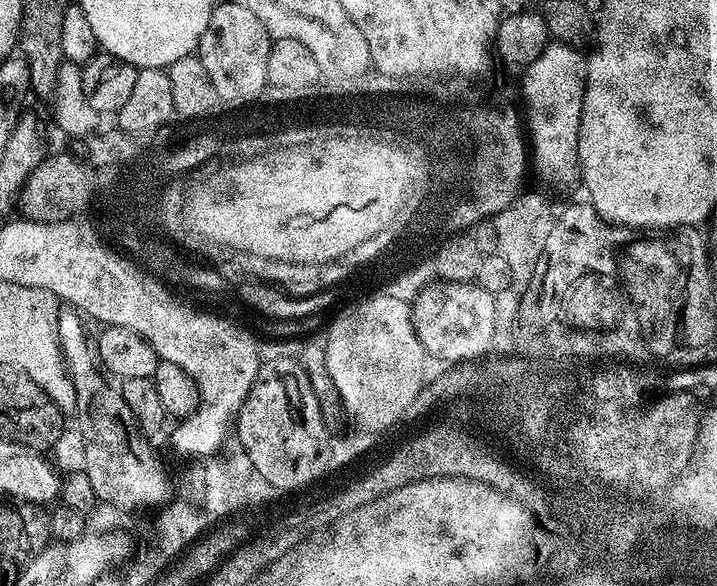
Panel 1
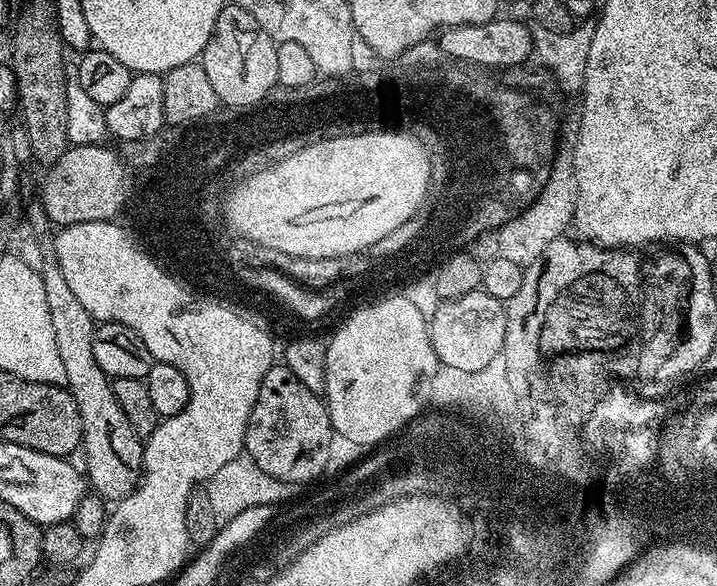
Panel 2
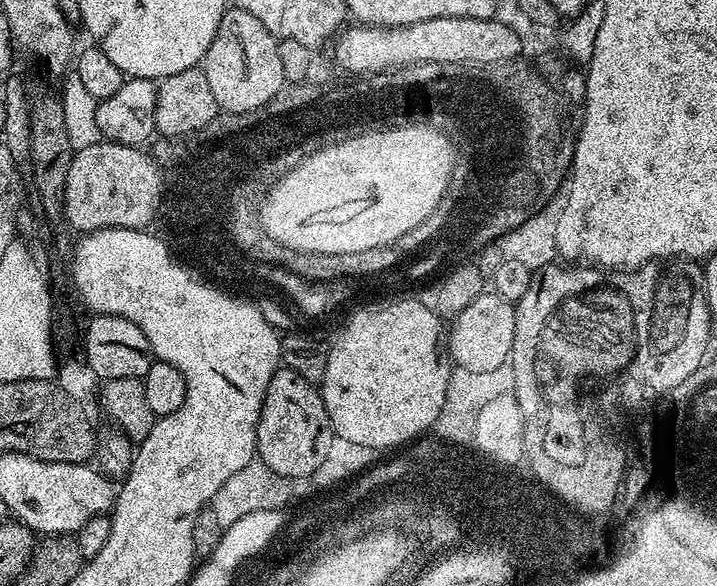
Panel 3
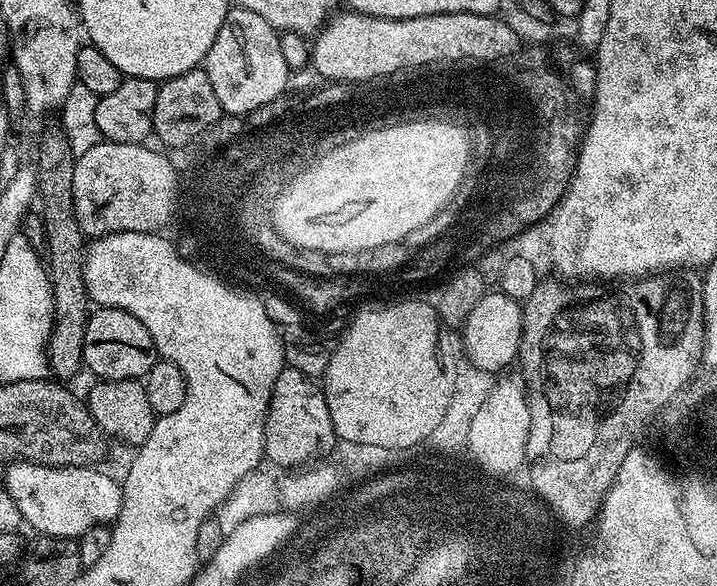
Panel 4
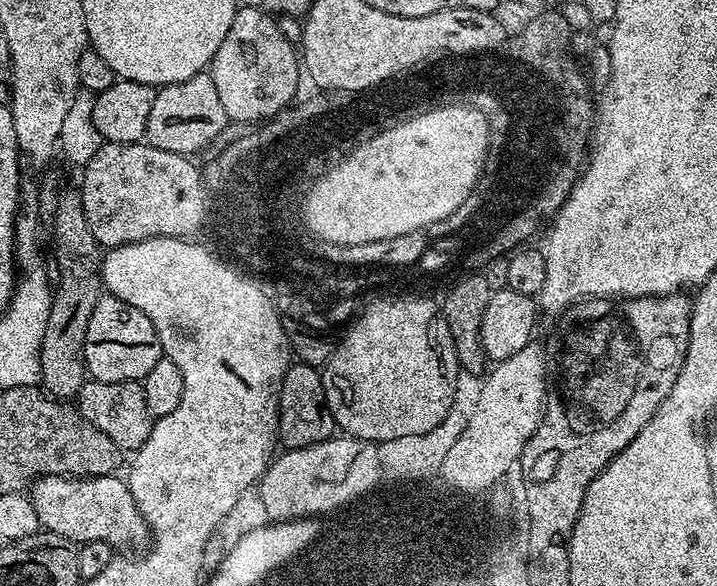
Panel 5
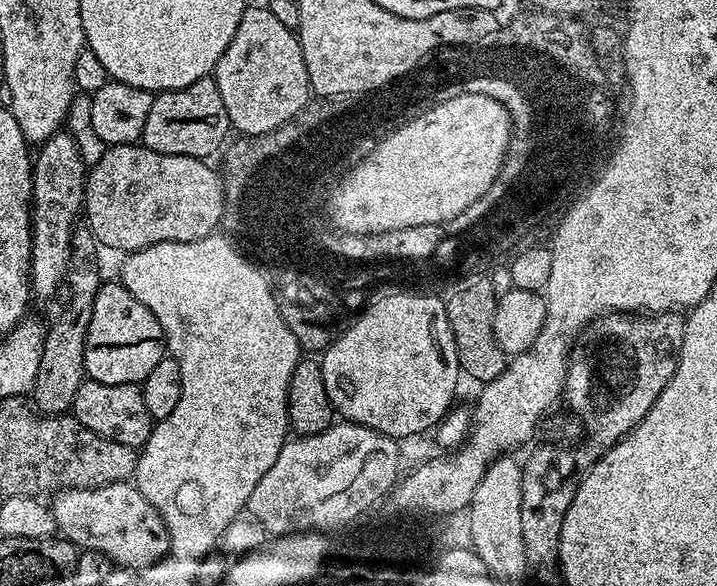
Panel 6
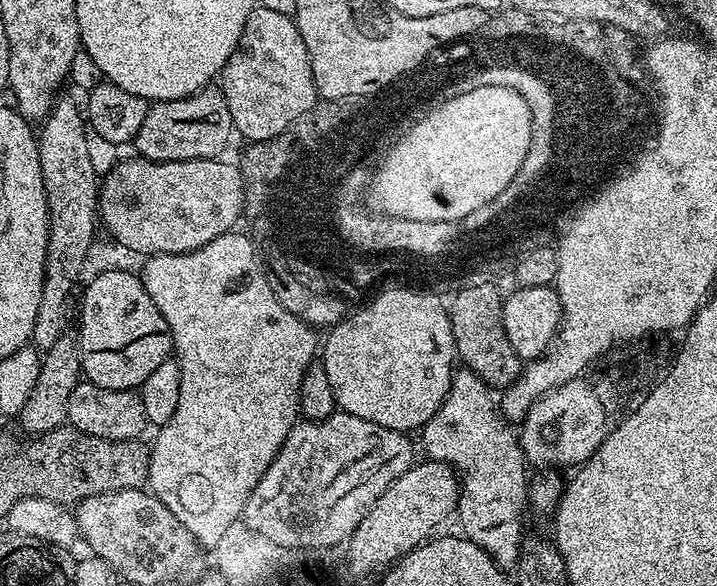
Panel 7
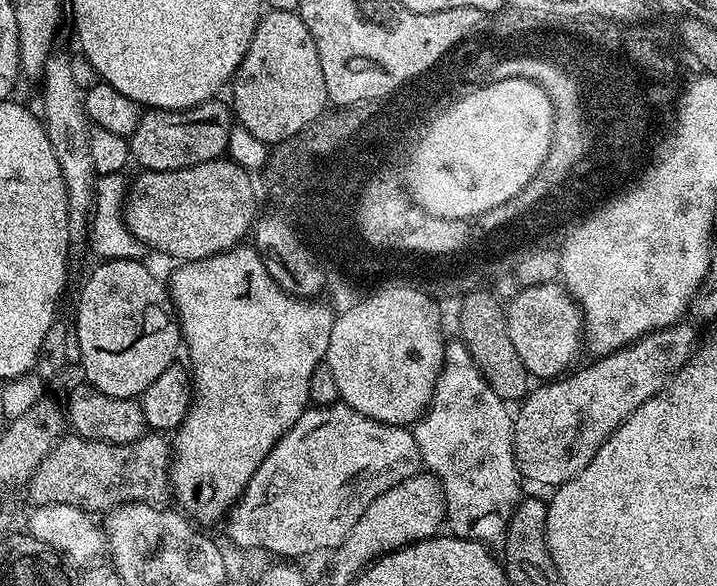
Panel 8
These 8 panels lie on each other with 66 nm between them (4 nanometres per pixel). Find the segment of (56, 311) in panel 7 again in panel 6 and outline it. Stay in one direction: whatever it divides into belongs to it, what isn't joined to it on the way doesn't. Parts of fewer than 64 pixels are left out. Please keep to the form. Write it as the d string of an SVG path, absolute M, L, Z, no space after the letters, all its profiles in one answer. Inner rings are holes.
M71 131L55 132L39 145L32 166L31 282L35 299L50 299L65 283L68 266L72 263L72 233L84 207L85 179L86 165Z

